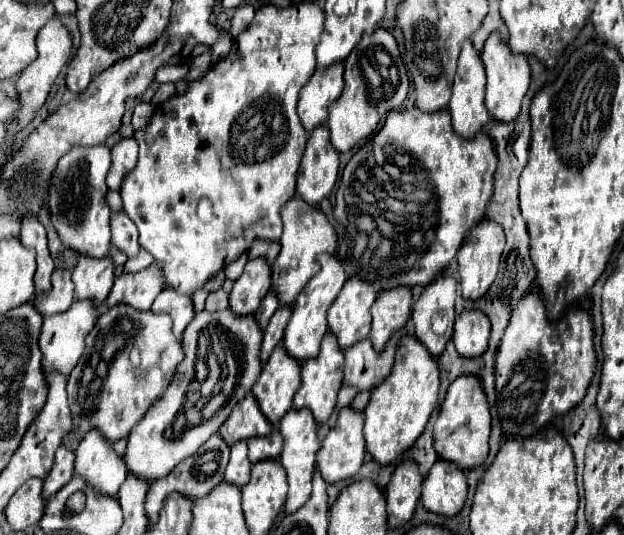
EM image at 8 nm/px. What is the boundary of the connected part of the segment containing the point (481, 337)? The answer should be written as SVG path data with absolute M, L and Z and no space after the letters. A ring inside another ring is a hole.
M464 311L456 317L452 341L460 357L474 359L480 357L488 347L490 321L482 311Z

